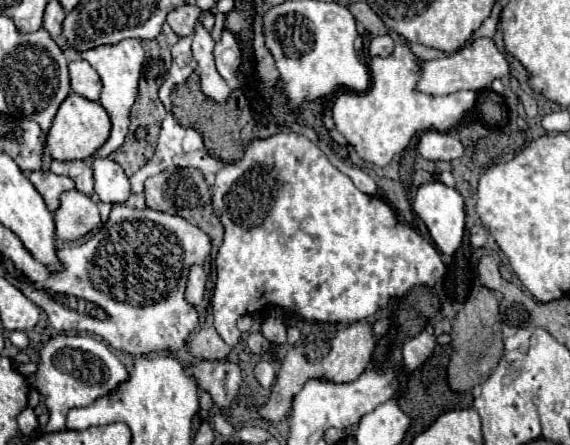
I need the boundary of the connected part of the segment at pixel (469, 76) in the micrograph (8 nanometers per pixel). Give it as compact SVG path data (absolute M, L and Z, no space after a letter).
M477 38L471 44L465 44L463 50L451 56L423 62L421 80L417 88L425 94L439 94L439 96L453 94L459 90L483 90L483 88L489 88L495 78L503 78L507 74L509 74L509 62L505 54L497 48L497 44L491 38Z

